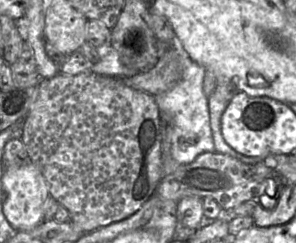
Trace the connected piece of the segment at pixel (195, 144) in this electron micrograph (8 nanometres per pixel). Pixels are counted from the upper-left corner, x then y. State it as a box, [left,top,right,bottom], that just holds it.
[155,57,215,164]

